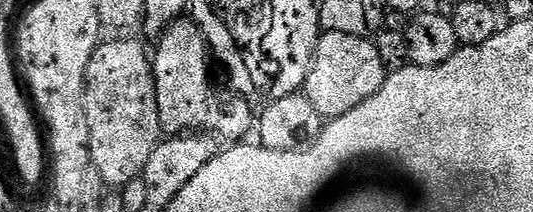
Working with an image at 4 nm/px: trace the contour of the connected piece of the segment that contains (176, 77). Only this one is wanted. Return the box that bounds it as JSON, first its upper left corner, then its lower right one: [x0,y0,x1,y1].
[152,17,254,141]

